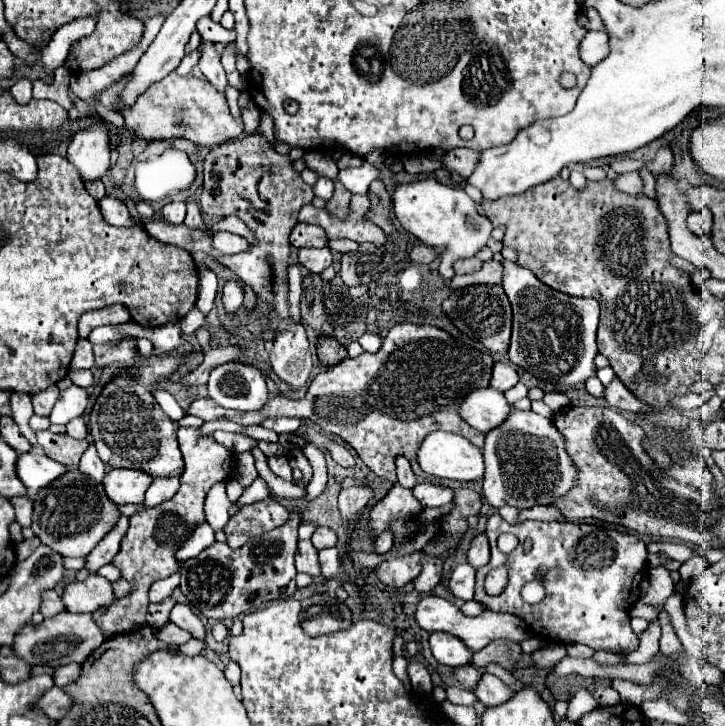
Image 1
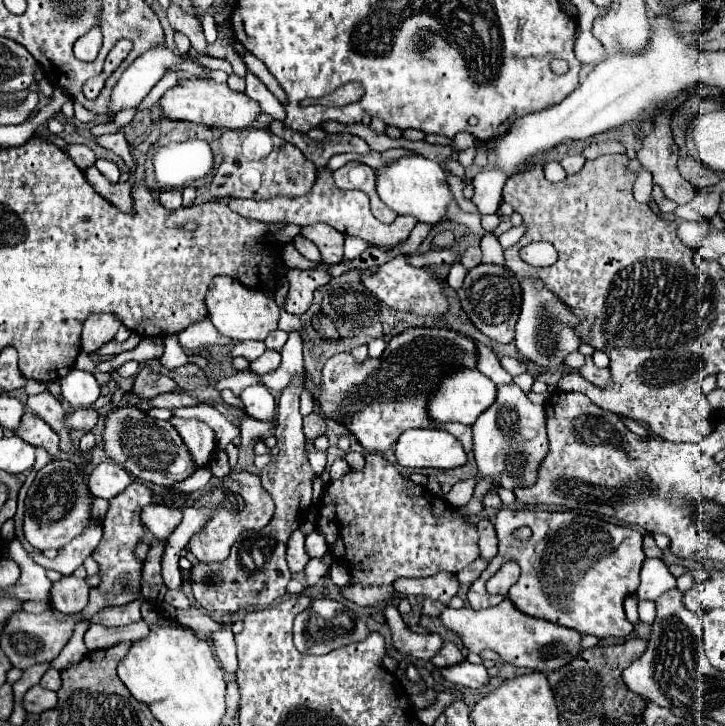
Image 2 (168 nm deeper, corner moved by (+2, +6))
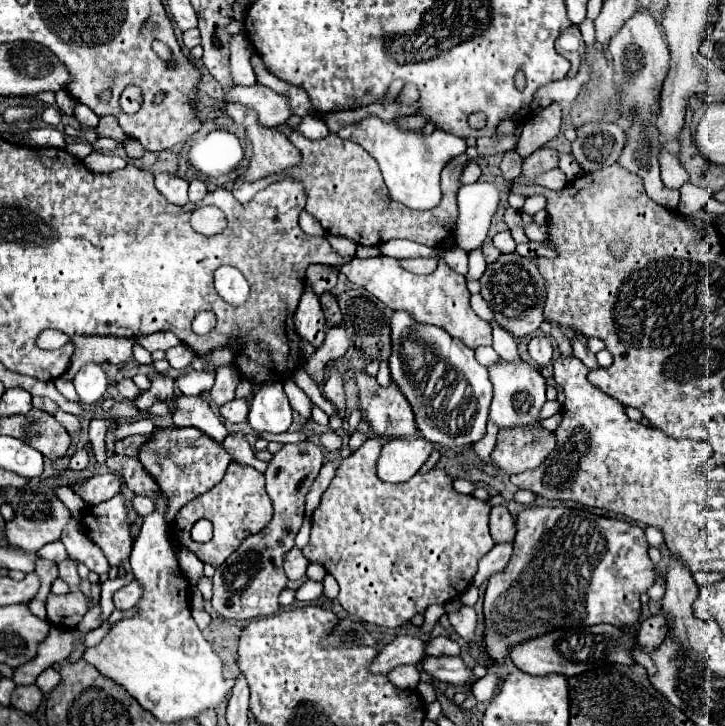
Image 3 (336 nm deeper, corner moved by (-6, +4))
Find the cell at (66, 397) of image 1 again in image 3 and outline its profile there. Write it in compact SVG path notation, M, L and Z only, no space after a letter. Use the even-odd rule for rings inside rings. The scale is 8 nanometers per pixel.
M89 362L77 372L73 384L83 404L97 404L107 390L107 376L99 364Z

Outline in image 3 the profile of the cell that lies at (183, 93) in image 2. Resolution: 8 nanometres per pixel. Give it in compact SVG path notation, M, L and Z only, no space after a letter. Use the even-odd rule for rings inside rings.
M255 84L255 86L235 86L229 90L229 94L225 94L225 102L239 102L247 108L257 110L259 122L265 126L281 126L285 124L291 116L293 110L289 106L289 98L283 94L273 92L267 86Z

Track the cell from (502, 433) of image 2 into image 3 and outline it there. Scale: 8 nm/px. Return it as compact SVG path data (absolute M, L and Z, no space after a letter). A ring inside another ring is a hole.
M499 360L497 364L489 366L489 380L493 384L493 402L491 402L491 420L499 428L515 428L515 426L527 426L527 424L537 424L537 414L541 406L545 404L545 392L547 392L547 382L543 374L529 362L525 360Z

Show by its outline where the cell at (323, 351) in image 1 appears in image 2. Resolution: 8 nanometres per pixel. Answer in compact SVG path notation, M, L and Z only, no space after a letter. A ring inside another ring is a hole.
M317 314L317 316L313 316L311 324L313 324L315 332L317 332L317 334L319 334L323 340L331 340L331 342L339 340L339 334L337 334L337 330L335 330L333 322L329 322L329 318L325 318L323 314Z

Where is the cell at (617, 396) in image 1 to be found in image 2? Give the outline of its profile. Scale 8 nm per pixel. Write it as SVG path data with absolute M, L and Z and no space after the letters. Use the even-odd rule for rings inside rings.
M587 358L585 366L583 366L579 372L581 372L581 376L583 376L585 380L589 380L589 382L595 384L595 386L607 388L607 386L613 384L613 382L611 382L611 372L609 372L607 368L605 368L605 370L599 370L599 368L591 362L591 358Z

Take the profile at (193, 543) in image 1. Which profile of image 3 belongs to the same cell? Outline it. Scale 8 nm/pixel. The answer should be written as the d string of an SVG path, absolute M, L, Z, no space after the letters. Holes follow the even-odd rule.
M133 496L133 500L131 500L131 506L135 508L135 512L139 514L139 516L147 516L149 512L153 512L153 500L151 498L147 498L147 496Z

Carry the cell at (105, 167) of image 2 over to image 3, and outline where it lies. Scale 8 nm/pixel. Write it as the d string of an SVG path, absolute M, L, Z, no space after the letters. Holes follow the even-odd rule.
M91 152L87 158L83 158L83 164L89 172L95 174L111 174L119 168L125 168L125 160L117 154L103 154L103 152Z

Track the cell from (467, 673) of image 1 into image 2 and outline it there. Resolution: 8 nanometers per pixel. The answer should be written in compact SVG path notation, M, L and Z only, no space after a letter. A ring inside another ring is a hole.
M445 642L445 646L441 648L441 652L431 658L431 662L433 662L439 670L449 668L449 666L455 666L455 664L459 664L459 662L463 662L463 660L465 660L463 652L461 652L453 642Z

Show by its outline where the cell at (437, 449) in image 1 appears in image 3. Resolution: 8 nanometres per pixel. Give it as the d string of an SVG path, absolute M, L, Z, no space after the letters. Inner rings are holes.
M393 438L377 458L377 476L383 482L407 482L427 462L433 444L425 438Z

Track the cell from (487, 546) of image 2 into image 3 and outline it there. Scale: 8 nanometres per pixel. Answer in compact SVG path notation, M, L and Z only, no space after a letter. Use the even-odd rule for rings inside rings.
M503 504L491 508L491 536L495 542L511 542L515 538L515 520Z

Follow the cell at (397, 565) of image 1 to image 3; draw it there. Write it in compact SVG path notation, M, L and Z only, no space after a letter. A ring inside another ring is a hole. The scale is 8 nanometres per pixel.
M369 438L363 446L341 460L335 478L323 492L321 504L313 512L311 540L301 550L309 562L325 566L339 584L339 604L359 620L397 628L415 614L423 614L431 604L447 604L459 598L471 584L479 560L495 546L489 534L491 506L453 488L453 478L443 468L415 474L401 484L385 484L373 472L381 452L381 442Z

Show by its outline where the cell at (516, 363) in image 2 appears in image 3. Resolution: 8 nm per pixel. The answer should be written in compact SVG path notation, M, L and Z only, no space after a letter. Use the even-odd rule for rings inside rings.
M535 336L529 342L529 356L537 366L545 366L553 356L553 342L547 336Z

